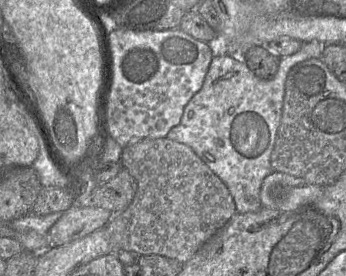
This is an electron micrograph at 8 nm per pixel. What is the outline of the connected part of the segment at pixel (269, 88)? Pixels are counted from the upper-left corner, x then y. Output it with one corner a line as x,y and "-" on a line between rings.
318,40
302,42
300,50
296,53
279,57
277,72
270,80
257,77
239,55
216,54
209,65
201,89
185,106
180,123
168,132
167,138
189,146
222,180
233,197
236,212
255,212
262,208
260,188
263,179
273,171
271,153
282,117
288,72
300,62
311,58
322,58
325,45

